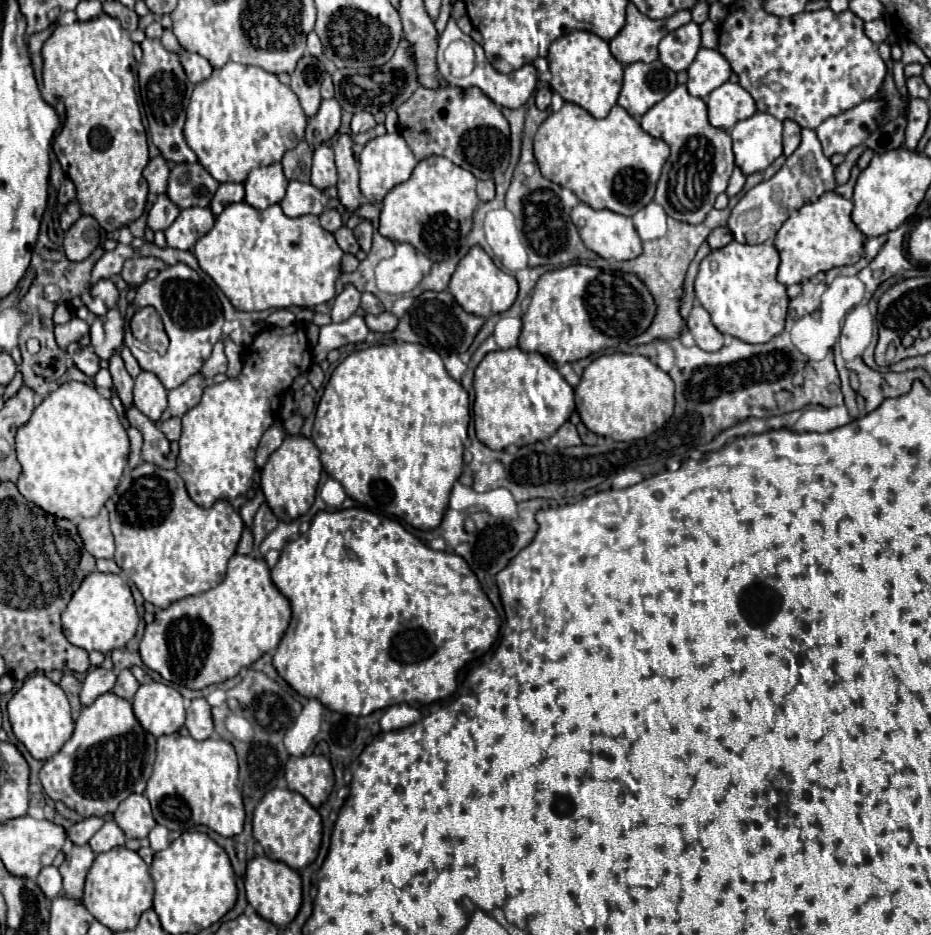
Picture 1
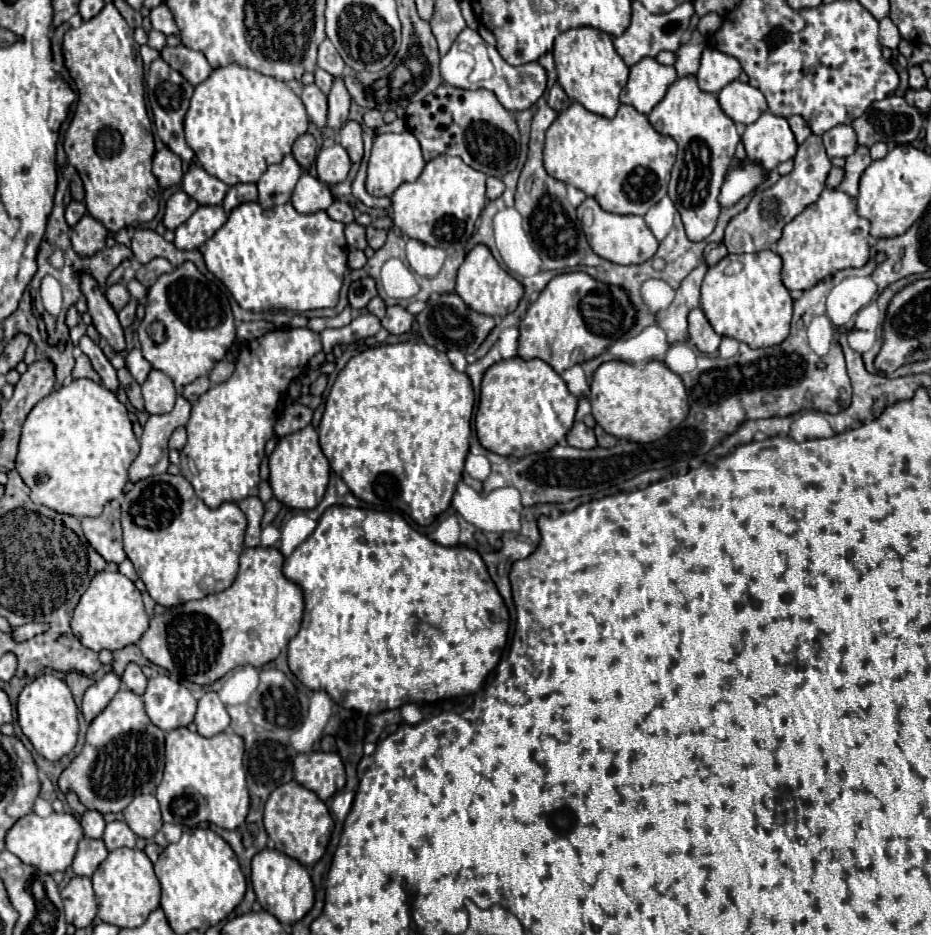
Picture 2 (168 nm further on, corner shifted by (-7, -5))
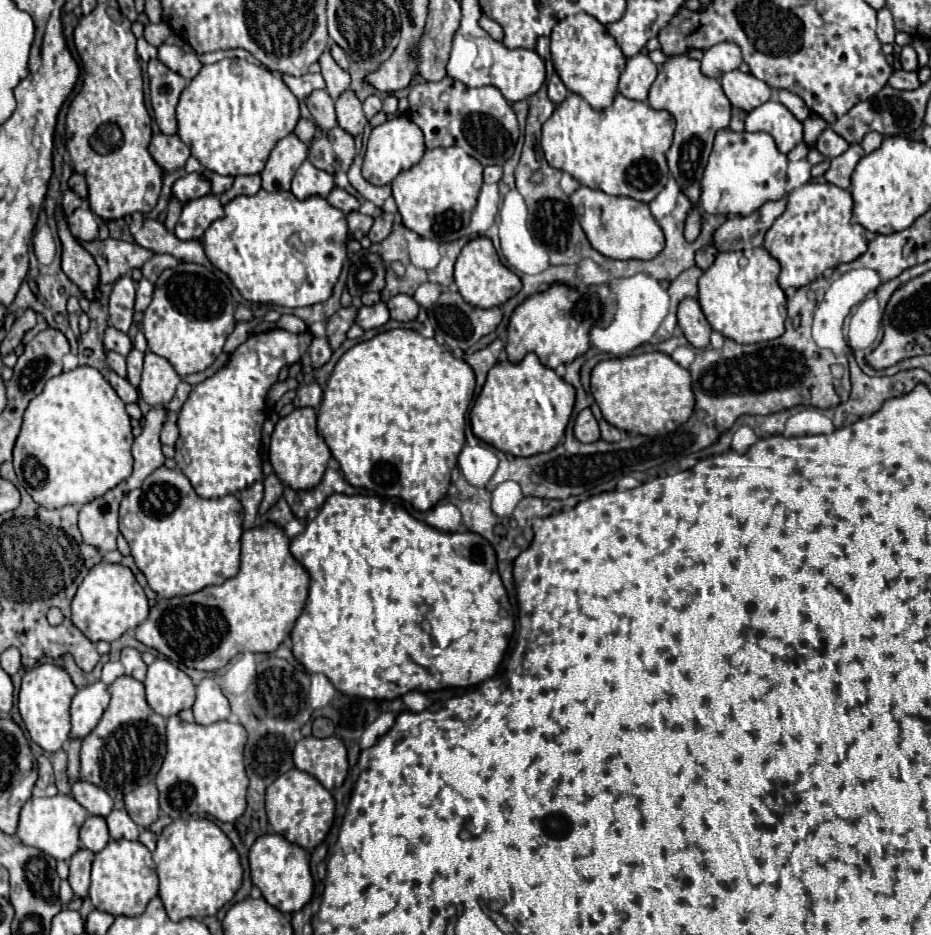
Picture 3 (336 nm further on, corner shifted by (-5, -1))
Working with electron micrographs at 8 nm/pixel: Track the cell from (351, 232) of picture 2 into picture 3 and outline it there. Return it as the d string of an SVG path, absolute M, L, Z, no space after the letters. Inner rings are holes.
M360 211L348 213L348 227L350 227L350 235L354 239L362 239L370 231L372 223L374 223L374 219L370 215L362 215Z

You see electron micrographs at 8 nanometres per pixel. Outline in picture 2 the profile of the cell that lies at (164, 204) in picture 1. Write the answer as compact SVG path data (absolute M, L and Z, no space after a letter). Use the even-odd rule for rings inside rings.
M184 191L174 193L166 201L166 213L164 213L164 227L174 231L178 225L182 225L194 211L198 209L198 203L190 199Z

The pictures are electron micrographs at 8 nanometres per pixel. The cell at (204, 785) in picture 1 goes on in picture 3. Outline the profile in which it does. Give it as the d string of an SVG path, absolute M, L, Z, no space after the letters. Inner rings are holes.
M178 715L168 717L166 729L166 745L168 753L164 757L162 769L156 777L156 787L160 791L160 809L172 817L190 817L196 813L208 813L220 821L236 821L246 809L246 789L248 777L244 771L244 745L246 745L246 729L240 723L218 721L212 725L196 725L186 723Z

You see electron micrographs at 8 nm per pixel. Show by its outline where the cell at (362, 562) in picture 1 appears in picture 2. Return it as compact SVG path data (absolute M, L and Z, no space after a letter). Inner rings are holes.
M330 507L318 519L314 533L294 549L294 553L284 561L284 575L304 591L304 621L298 635L288 645L288 667L296 679L312 691L326 691L334 703L344 709L354 709L364 715L376 715L388 709L398 709L406 703L434 703L438 699L452 699L476 693L486 675L498 665L502 649L508 639L508 609L492 583L482 557L468 547L442 547L428 537L414 531L404 517L398 513L384 513L372 509L354 509L354 507Z

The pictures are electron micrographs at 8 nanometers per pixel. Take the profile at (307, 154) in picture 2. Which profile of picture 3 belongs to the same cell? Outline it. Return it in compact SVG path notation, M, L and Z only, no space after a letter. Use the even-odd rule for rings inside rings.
M300 117L294 133L296 133L304 143L310 143L310 141L314 139L314 135L316 135L316 123L314 123L312 119L302 119L302 117Z

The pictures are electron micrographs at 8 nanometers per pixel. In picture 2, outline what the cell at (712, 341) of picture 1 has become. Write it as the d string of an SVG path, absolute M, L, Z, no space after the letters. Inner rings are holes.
M692 309L690 311L690 315L688 315L688 331L690 331L690 341L702 353L716 353L718 351L722 337L712 329L712 325L704 317L702 309Z

